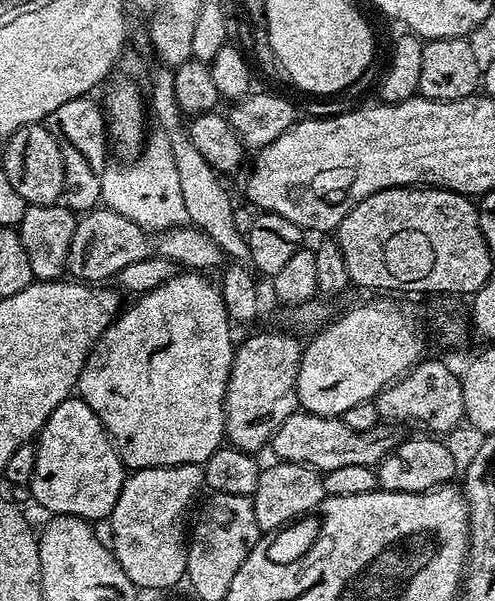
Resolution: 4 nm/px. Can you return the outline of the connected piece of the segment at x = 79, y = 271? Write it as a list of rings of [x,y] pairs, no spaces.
[[[100,206],[78,217],[73,230],[73,242],[69,242],[67,272],[79,282],[107,282],[110,276],[111,279],[118,277],[125,266],[130,266],[132,262],[141,262],[141,258],[150,256],[172,260],[177,266],[185,264],[191,268],[189,270],[218,269],[225,260],[217,242],[213,242],[209,234],[197,227],[184,226],[152,234],[129,218],[115,213],[113,209]]]

